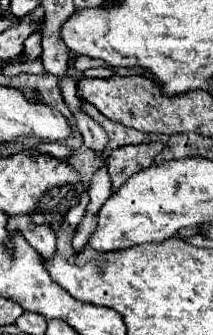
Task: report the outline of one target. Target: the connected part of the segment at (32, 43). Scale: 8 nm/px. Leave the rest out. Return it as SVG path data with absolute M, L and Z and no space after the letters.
M32 33L28 36L24 42L24 56L21 60L22 63L25 63L26 61L32 61L40 57L42 53L41 38L42 34L40 33Z

